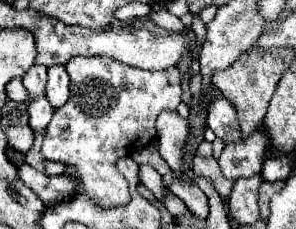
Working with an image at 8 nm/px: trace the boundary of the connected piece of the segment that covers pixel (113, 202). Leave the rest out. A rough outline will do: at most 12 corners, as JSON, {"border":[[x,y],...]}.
{"border":[[71,58],[41,152],[99,208],[127,206],[115,162],[181,102],[177,68]]}

